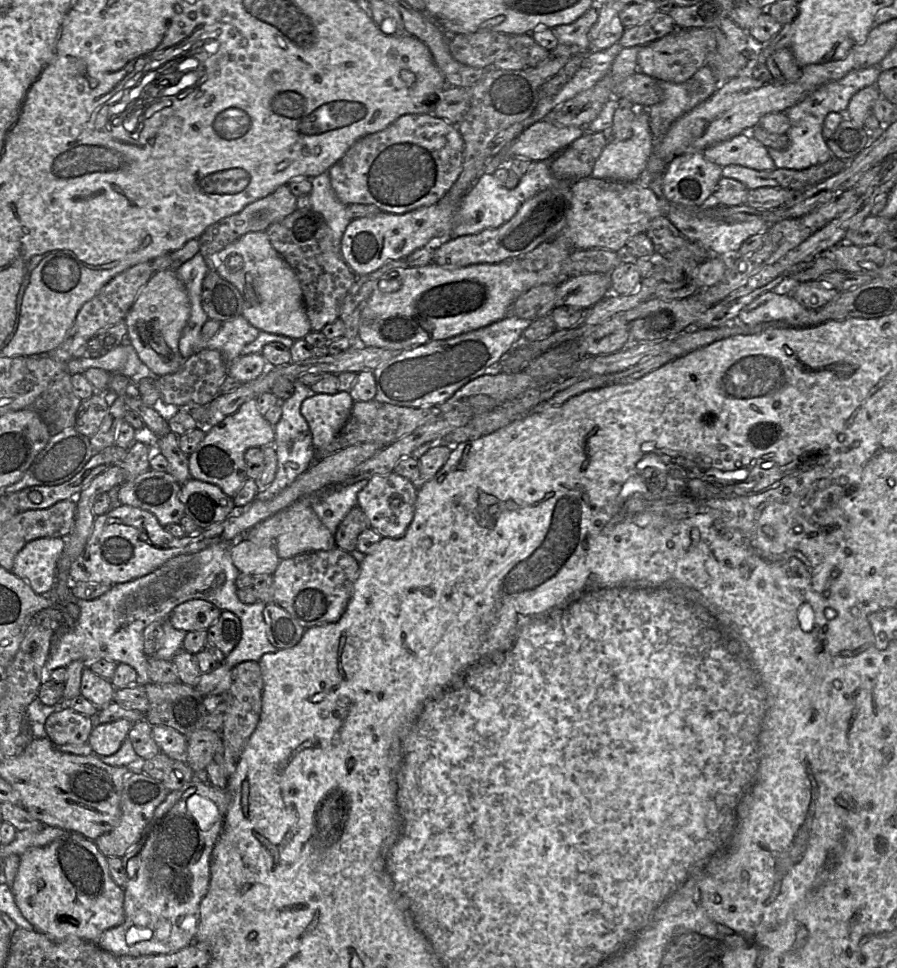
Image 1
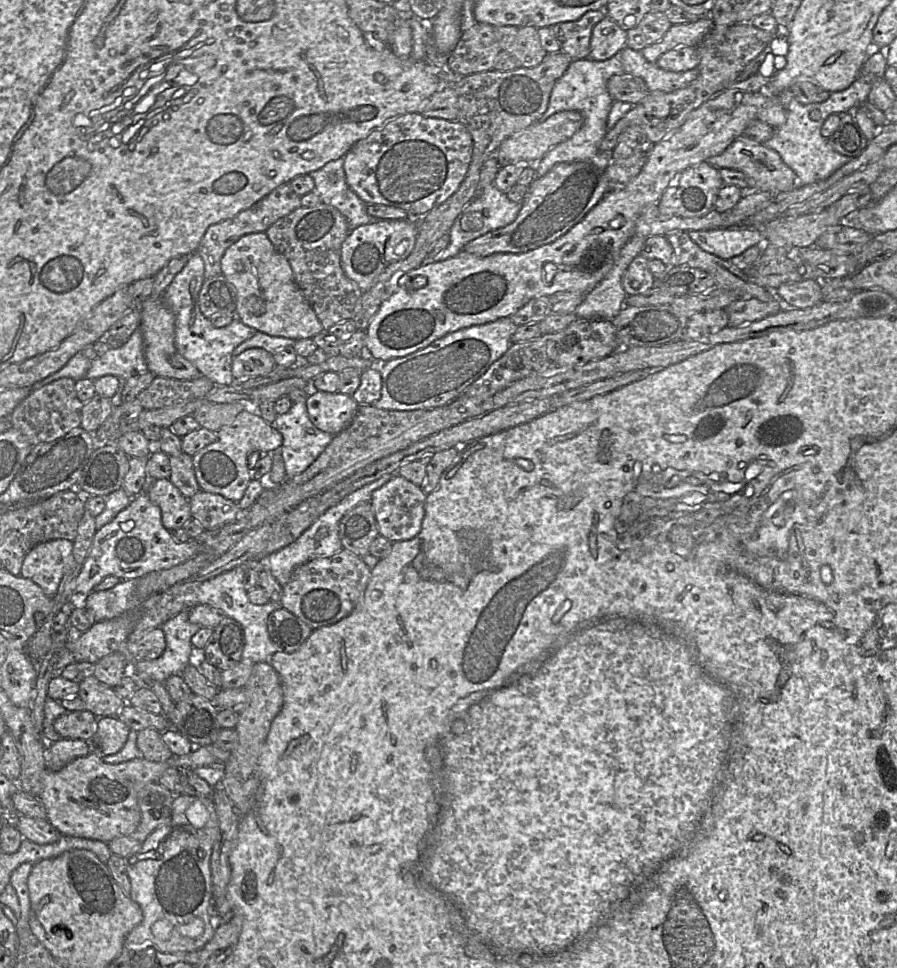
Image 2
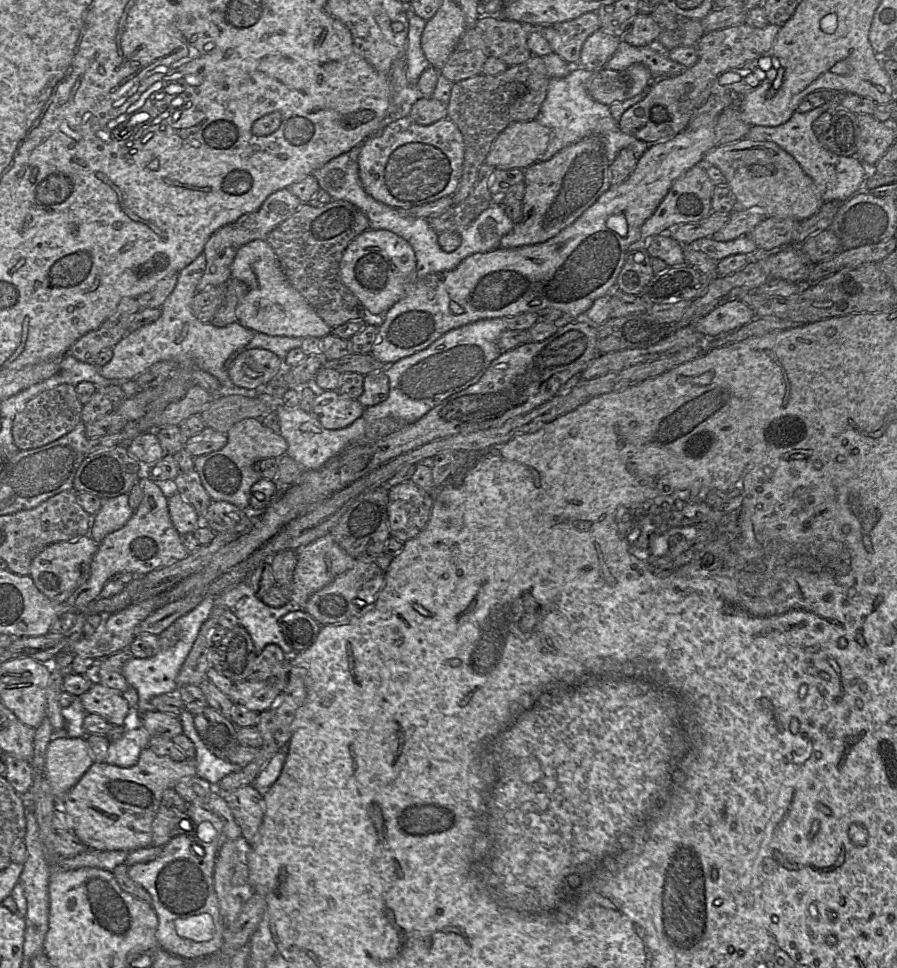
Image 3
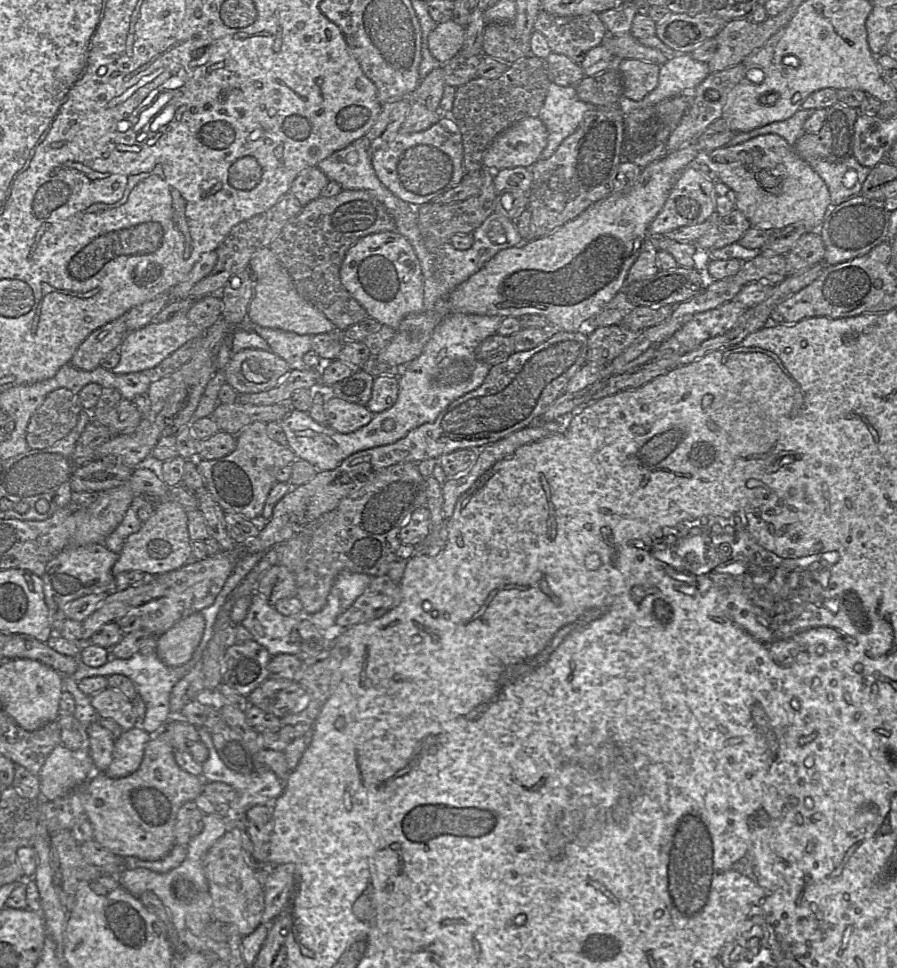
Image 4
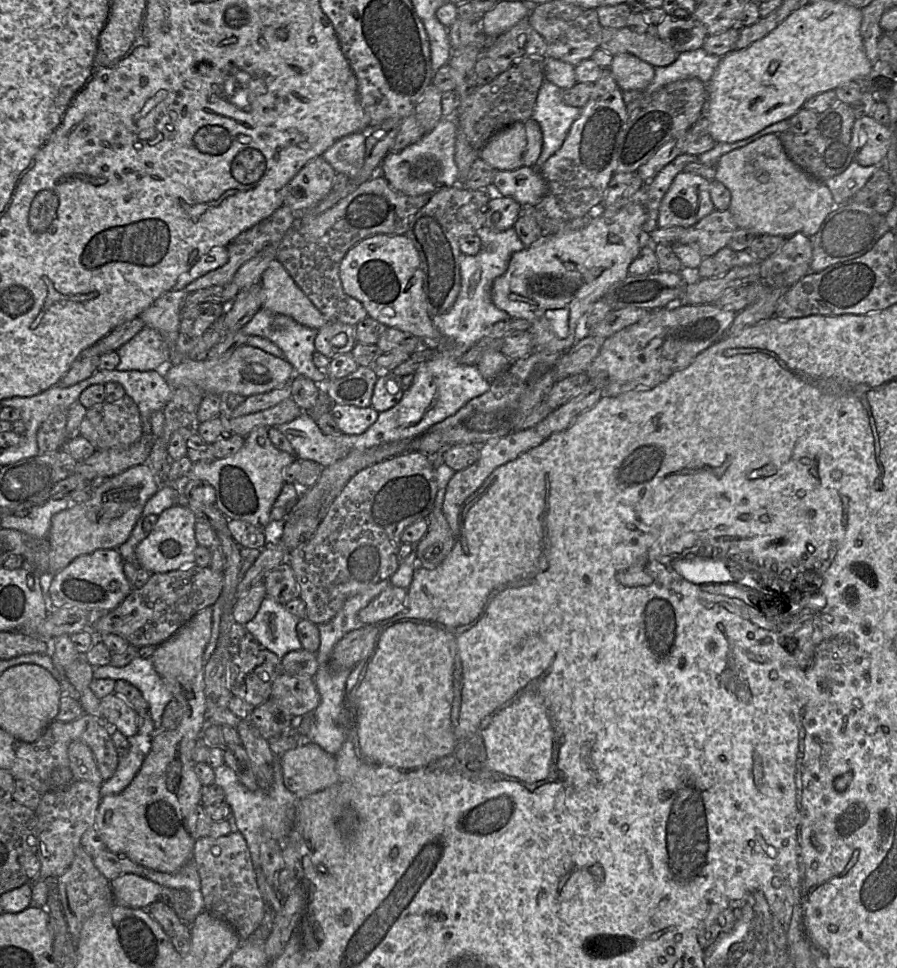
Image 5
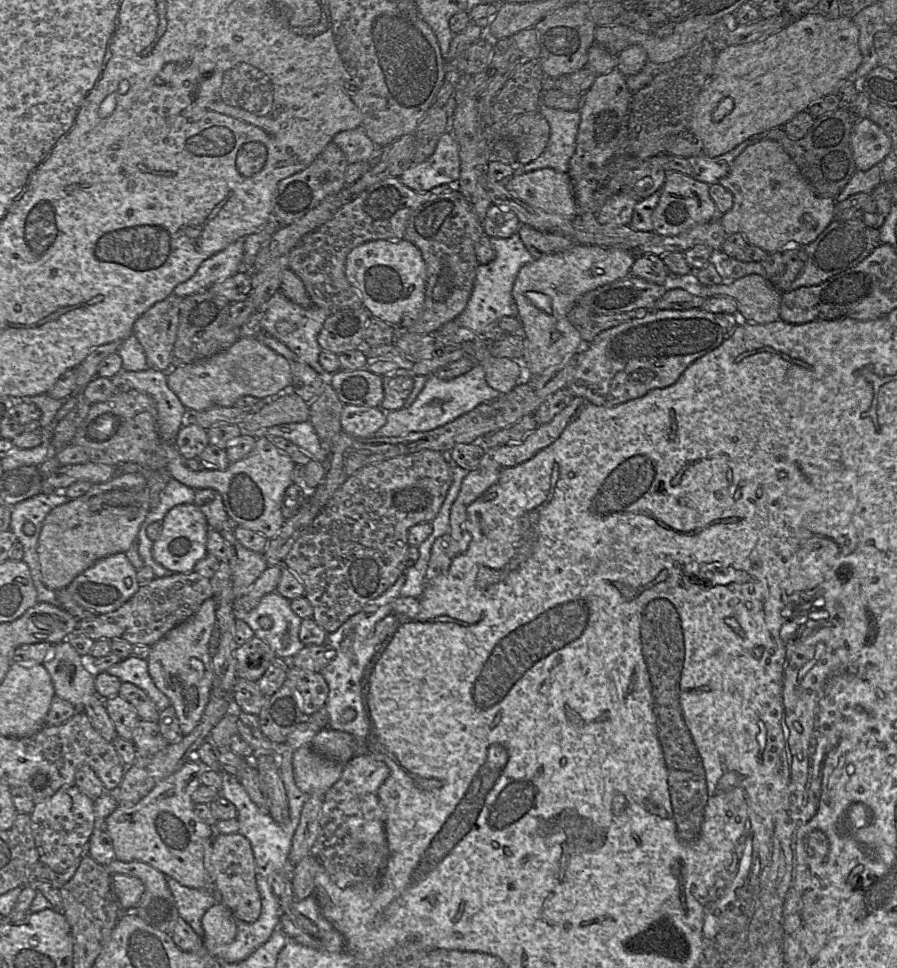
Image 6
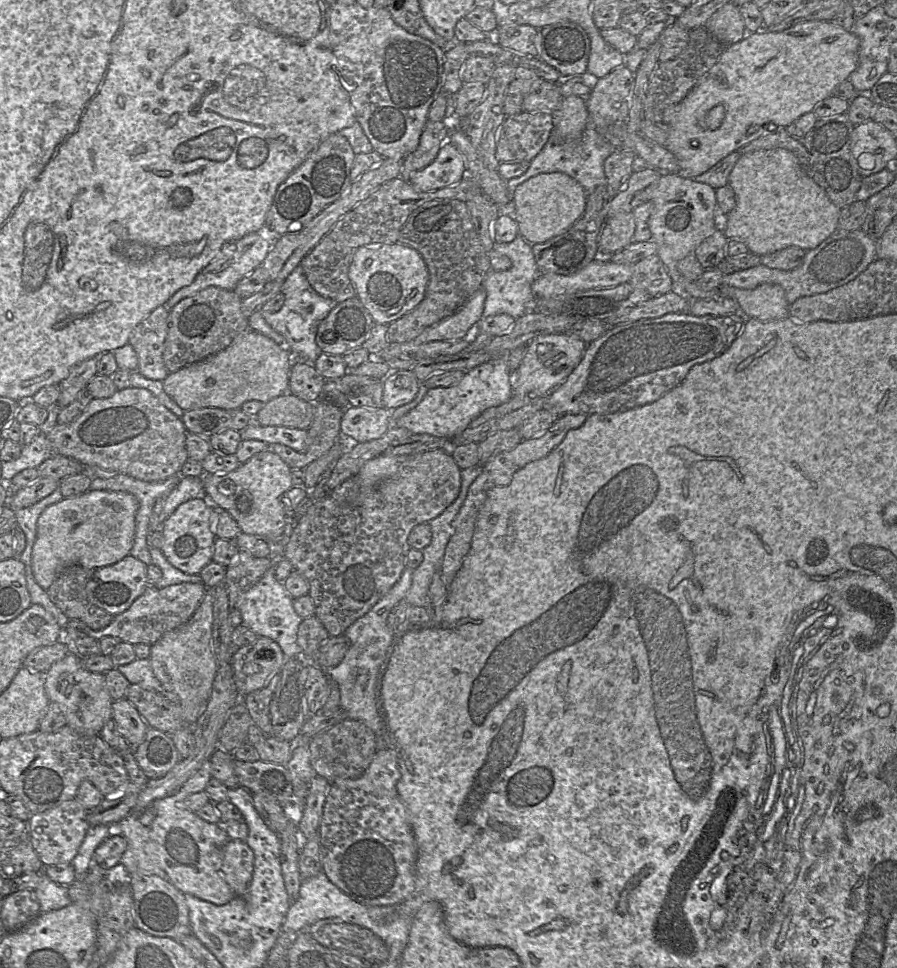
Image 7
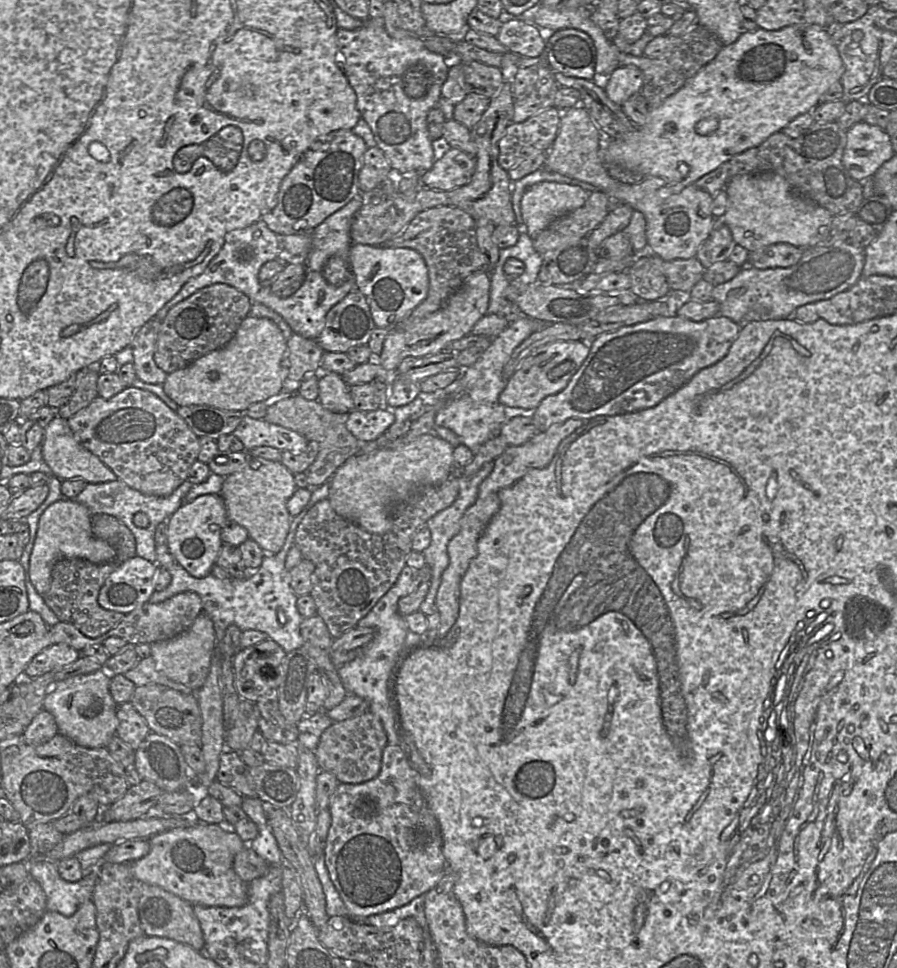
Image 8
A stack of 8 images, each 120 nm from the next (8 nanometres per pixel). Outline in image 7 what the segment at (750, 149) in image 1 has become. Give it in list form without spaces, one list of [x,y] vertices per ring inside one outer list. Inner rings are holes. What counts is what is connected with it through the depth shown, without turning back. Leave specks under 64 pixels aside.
[[[761,149],[743,154],[729,174],[728,186],[735,193],[736,205],[725,218],[724,234],[728,239],[743,242],[750,252],[759,256],[790,246],[797,246],[806,251],[813,249],[838,229],[840,208],[803,171],[798,158],[787,149]]]

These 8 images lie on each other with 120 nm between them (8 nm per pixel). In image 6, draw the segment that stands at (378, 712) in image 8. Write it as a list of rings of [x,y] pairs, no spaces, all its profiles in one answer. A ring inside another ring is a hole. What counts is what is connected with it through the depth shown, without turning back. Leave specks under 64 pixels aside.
[[[403,573],[383,594],[367,603],[358,613],[344,622],[338,630],[329,633],[325,641],[336,651],[335,658],[321,671],[329,687],[328,698],[324,705],[329,714],[327,727],[352,734],[359,752],[365,749],[365,741],[369,731],[362,696],[362,681],[365,669],[378,647],[375,645],[375,625],[392,613],[392,604],[400,596],[400,590],[405,580],[406,577]]]

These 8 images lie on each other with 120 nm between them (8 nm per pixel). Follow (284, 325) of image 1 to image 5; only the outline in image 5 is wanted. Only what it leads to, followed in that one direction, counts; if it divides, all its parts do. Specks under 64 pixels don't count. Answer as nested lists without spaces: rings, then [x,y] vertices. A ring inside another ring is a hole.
[[[272,260],[263,272],[260,288],[261,308],[291,317],[309,328],[320,329],[327,323],[278,260]]]

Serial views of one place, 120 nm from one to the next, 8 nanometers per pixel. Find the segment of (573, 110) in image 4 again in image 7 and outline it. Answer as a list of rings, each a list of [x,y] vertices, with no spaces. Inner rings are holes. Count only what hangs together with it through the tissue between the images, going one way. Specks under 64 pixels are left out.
[[[588,124],[578,142],[565,143],[554,135],[554,130],[540,153],[530,161],[529,168],[521,176],[508,180],[507,188],[513,203],[516,187],[531,177],[541,173],[562,172],[574,178],[585,190],[593,191],[599,186],[606,186],[604,162],[615,150],[613,143]]]

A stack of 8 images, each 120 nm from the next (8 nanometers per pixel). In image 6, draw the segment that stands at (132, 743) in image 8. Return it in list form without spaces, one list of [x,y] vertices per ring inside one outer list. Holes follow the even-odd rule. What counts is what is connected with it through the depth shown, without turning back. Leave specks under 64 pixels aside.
[[[120,695],[104,700],[104,705],[117,735],[127,741],[133,741],[141,721],[134,707]]]

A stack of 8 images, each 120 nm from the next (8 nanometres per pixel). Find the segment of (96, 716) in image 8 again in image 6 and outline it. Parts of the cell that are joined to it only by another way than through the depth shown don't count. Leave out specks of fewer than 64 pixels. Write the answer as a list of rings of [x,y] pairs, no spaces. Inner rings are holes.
[[[67,640],[55,645],[53,653],[43,665],[50,674],[55,695],[70,702],[78,711],[83,711],[83,706],[88,702],[88,698],[97,694],[96,672],[89,665],[89,661],[81,657]]]

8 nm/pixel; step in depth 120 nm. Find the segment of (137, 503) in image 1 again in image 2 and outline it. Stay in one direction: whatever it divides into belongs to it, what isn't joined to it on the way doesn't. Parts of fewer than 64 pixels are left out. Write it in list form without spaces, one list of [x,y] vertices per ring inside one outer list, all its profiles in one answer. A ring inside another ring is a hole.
[[[170,479],[149,480],[143,485],[143,492],[158,505],[162,513],[162,522],[166,529],[181,528],[192,518],[189,499],[170,481]]]

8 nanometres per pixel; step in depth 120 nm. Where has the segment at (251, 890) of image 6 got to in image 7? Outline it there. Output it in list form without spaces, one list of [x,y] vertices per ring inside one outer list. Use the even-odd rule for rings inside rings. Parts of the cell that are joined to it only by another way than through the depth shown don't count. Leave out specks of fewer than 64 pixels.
[[[228,840],[222,852],[221,872],[235,896],[243,895],[251,882],[254,853],[245,841]]]

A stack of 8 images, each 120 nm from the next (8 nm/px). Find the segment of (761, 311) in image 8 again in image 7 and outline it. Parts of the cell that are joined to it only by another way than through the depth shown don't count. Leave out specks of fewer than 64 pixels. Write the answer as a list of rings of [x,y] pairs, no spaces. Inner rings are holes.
[[[836,229],[817,247],[807,250],[800,266],[792,270],[769,268],[762,263],[748,269],[739,270],[723,276],[722,285],[742,289],[754,289],[763,283],[778,284],[785,290],[788,304],[803,296],[828,292],[845,285],[877,259],[877,241],[862,229],[848,231]]]

